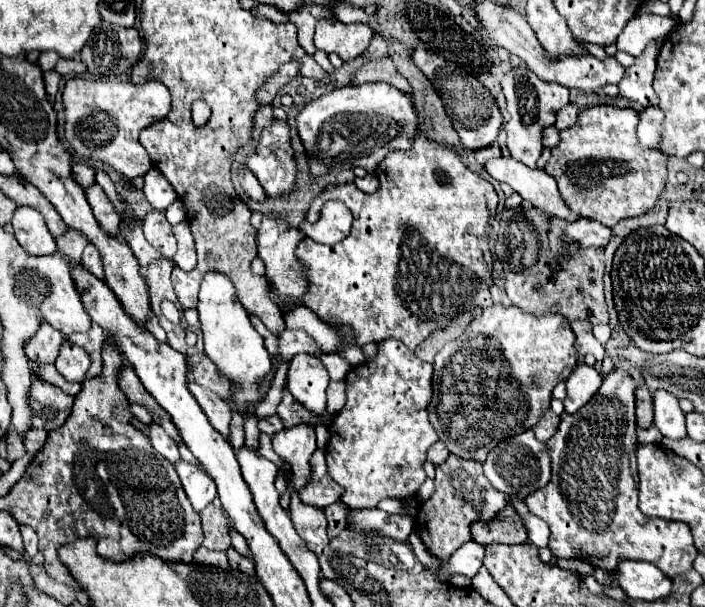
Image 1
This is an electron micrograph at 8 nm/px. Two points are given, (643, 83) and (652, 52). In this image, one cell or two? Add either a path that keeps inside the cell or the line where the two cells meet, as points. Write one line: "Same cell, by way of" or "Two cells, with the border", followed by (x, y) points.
Same cell, by way of (648, 68)

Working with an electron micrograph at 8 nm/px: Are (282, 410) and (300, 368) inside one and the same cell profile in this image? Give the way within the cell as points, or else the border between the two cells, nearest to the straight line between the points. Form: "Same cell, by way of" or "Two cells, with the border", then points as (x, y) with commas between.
Two cells, with the border (286, 388), (296, 399), (296, 402), (300, 403), (300, 406), (307, 408), (313, 415), (316, 415), (316, 418), (320, 419), (320, 424)

